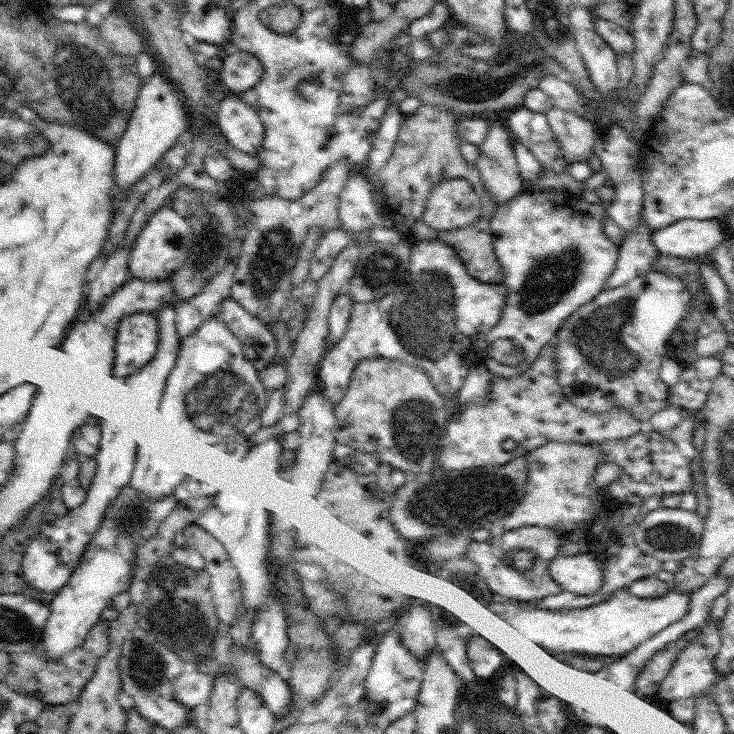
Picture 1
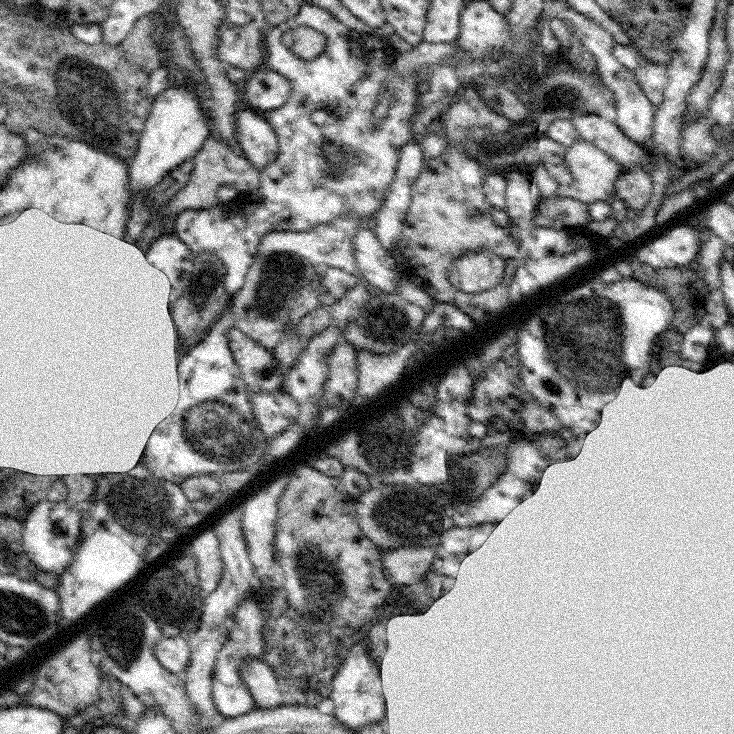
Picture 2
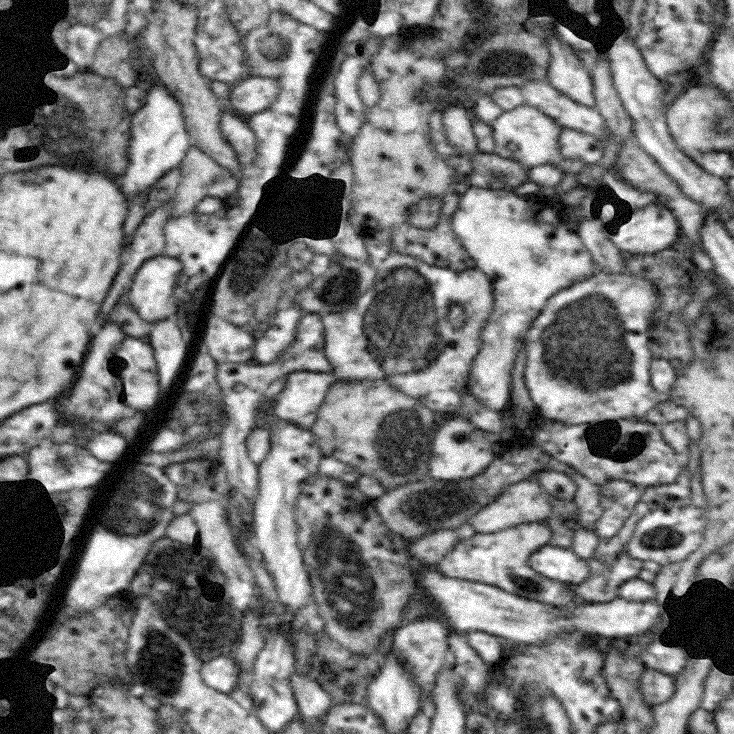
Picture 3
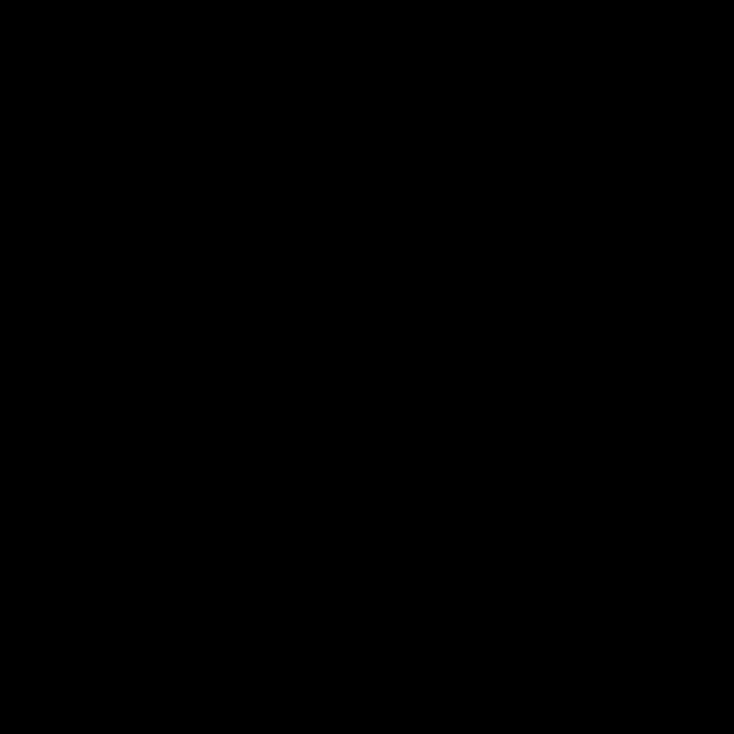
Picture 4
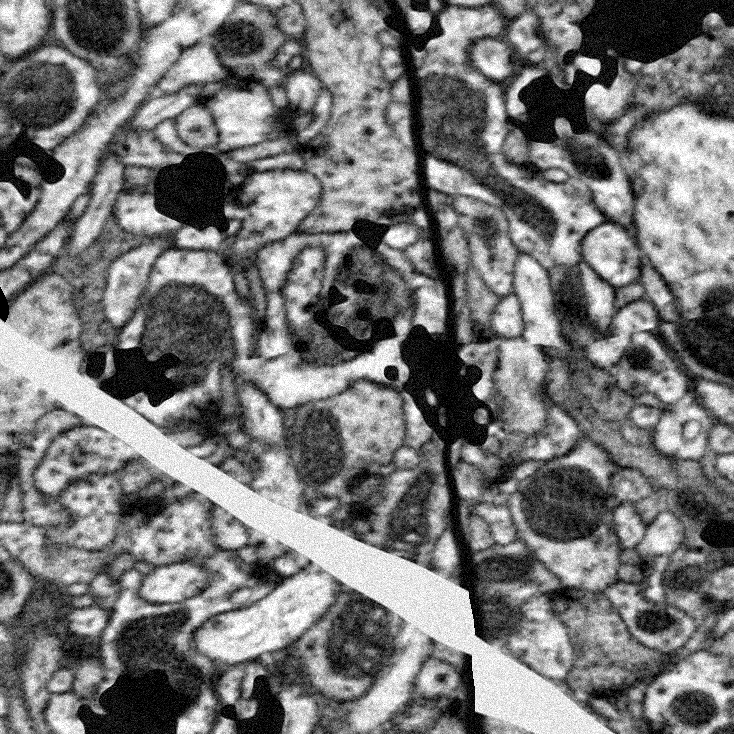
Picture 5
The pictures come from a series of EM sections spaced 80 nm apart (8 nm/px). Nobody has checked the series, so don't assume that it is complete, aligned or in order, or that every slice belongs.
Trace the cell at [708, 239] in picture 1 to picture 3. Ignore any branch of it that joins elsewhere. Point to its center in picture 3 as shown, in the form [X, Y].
[651, 229]

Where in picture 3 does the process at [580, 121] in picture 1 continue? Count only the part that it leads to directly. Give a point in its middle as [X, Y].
[534, 136]

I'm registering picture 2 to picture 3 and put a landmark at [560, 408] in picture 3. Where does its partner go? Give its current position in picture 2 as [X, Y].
[547, 408]

